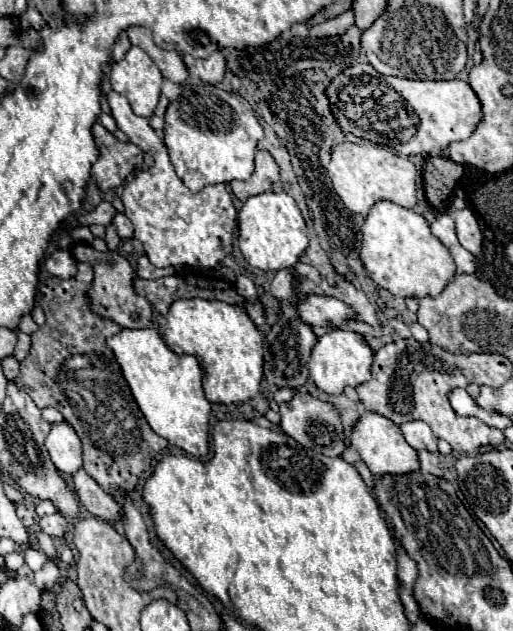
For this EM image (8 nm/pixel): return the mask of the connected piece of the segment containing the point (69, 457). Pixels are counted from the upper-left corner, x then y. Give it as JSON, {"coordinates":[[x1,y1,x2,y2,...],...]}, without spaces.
{"coordinates":[[67,421,51,425,45,447,49,449,49,455,61,473,73,475,81,469,81,441]]}

